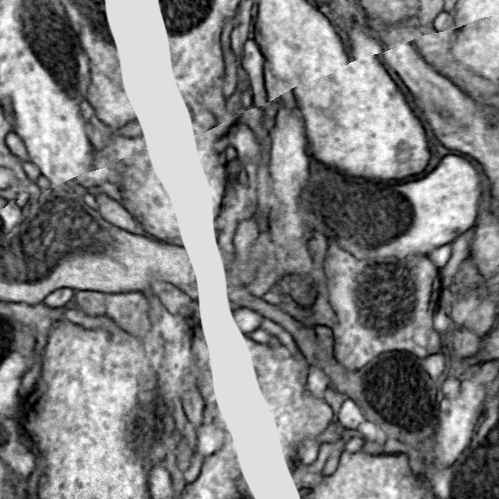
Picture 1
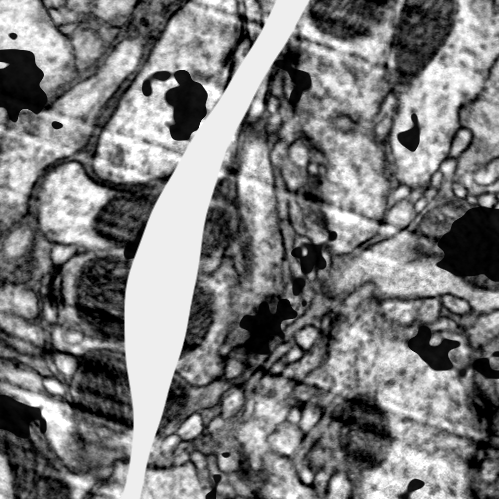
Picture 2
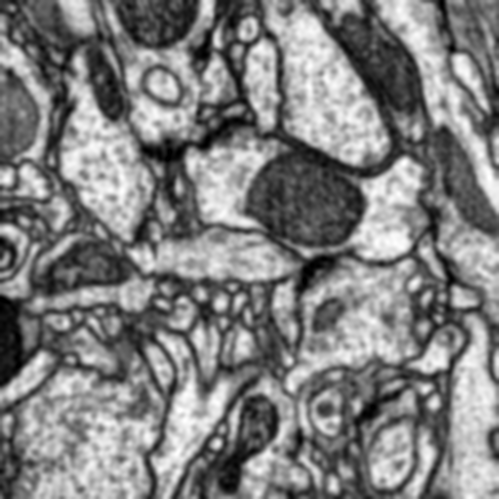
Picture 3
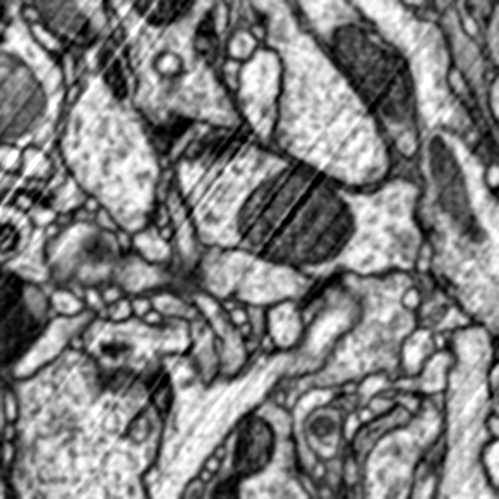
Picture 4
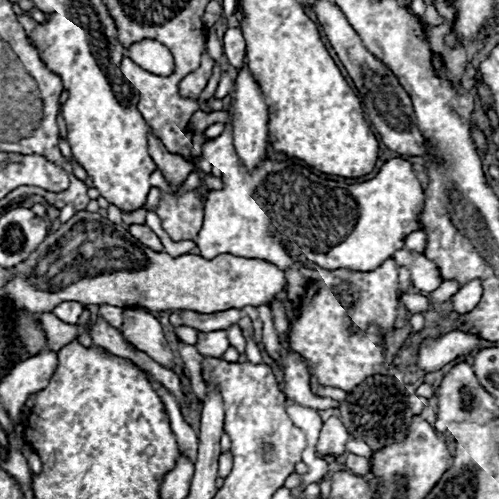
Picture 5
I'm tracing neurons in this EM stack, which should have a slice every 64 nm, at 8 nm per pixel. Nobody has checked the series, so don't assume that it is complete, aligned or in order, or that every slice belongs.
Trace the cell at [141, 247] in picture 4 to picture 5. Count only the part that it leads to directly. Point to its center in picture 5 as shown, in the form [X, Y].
[141, 233]

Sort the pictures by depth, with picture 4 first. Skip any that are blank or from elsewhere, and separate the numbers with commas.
4, 3, 5, 1, 2

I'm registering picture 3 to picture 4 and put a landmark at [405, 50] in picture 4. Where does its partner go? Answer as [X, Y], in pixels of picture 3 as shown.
[409, 31]

